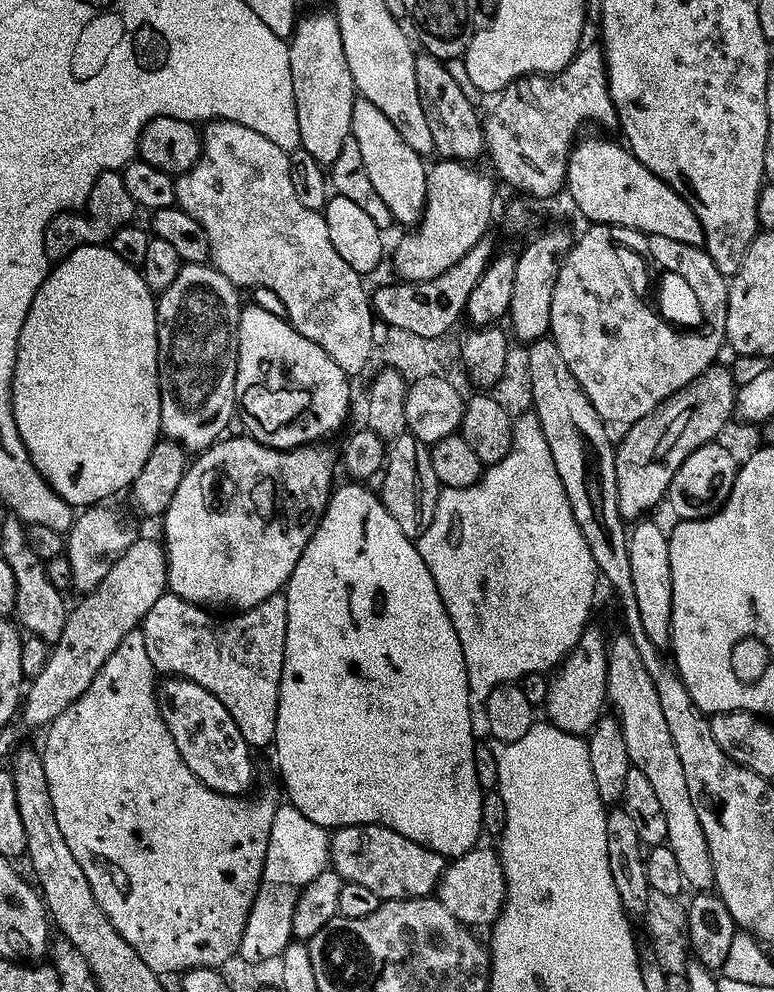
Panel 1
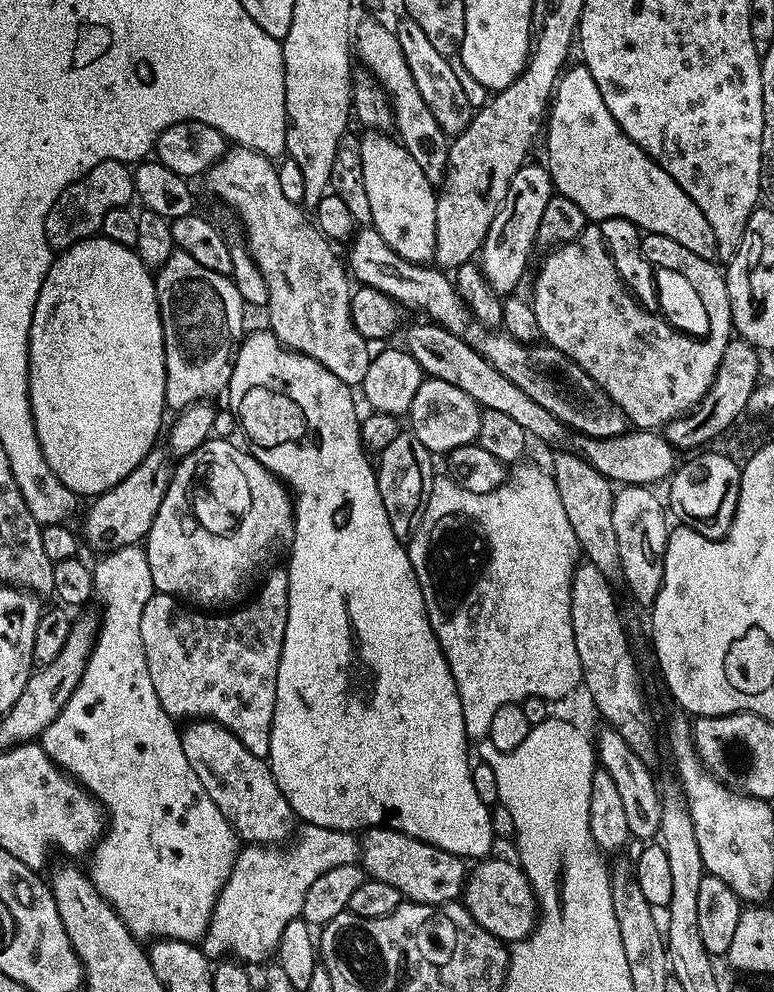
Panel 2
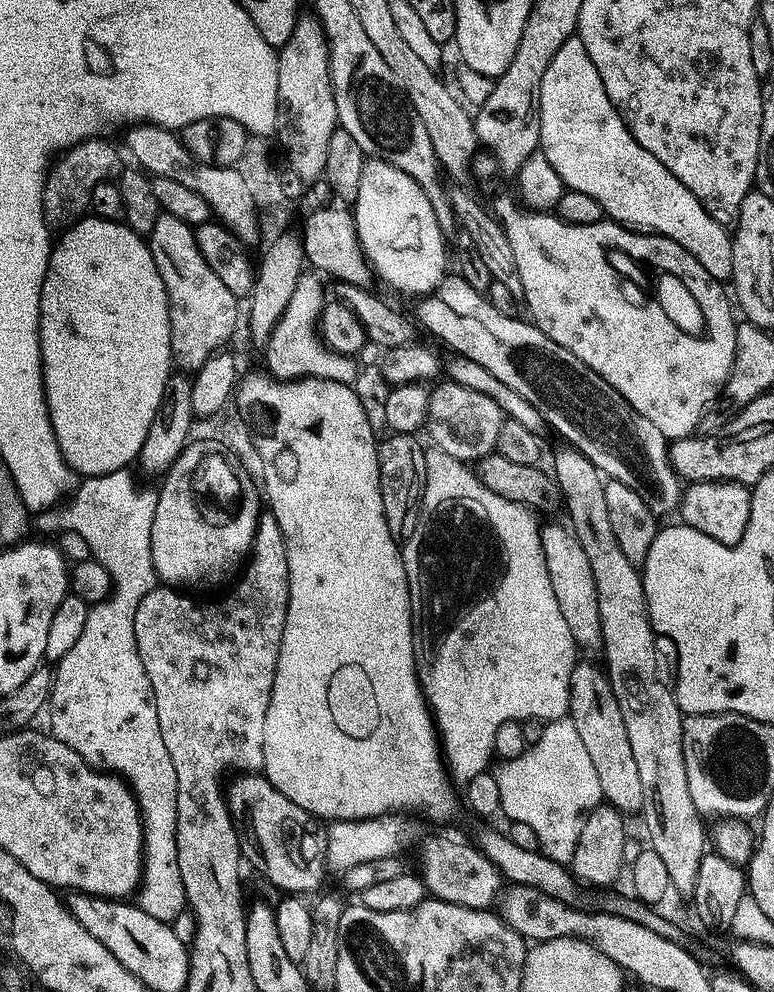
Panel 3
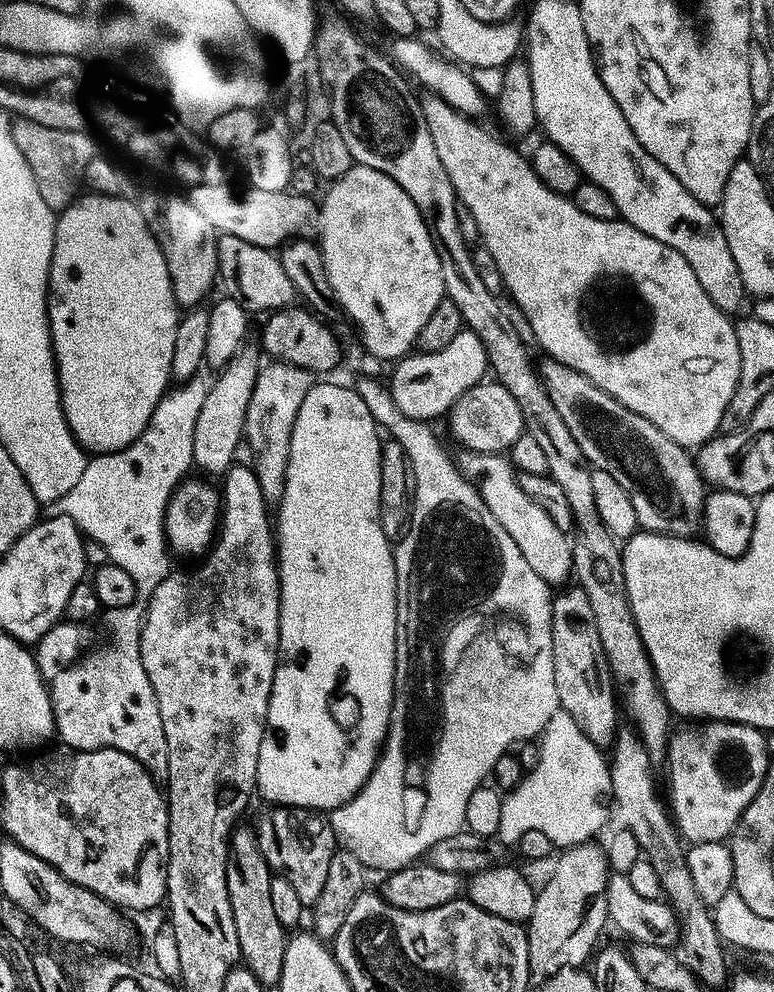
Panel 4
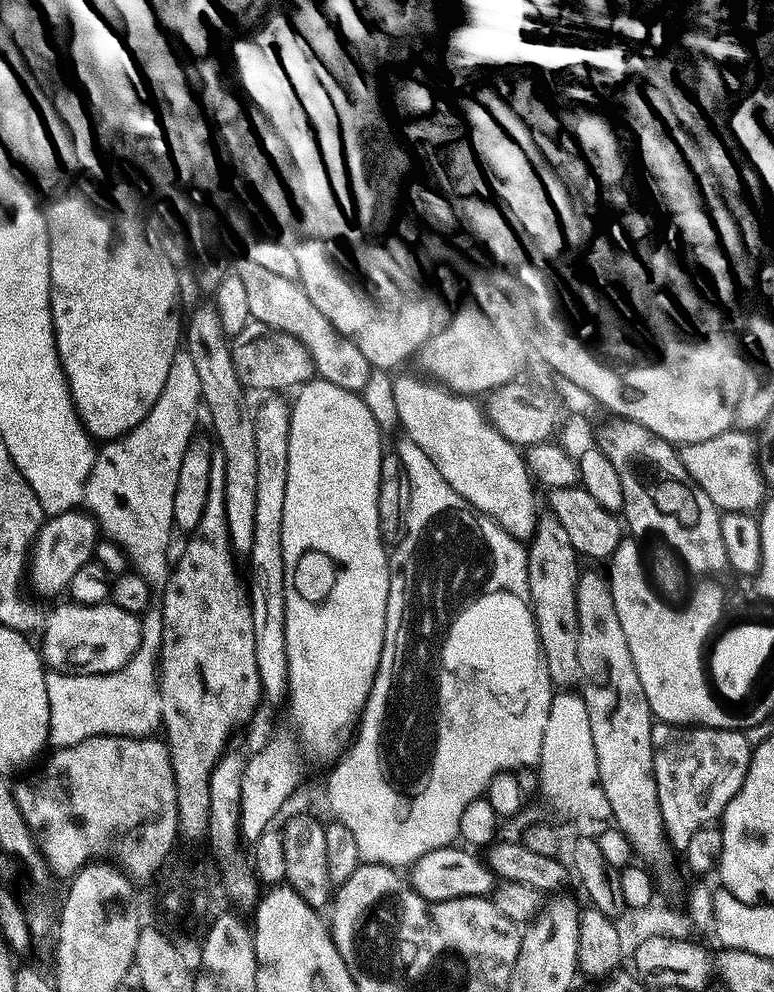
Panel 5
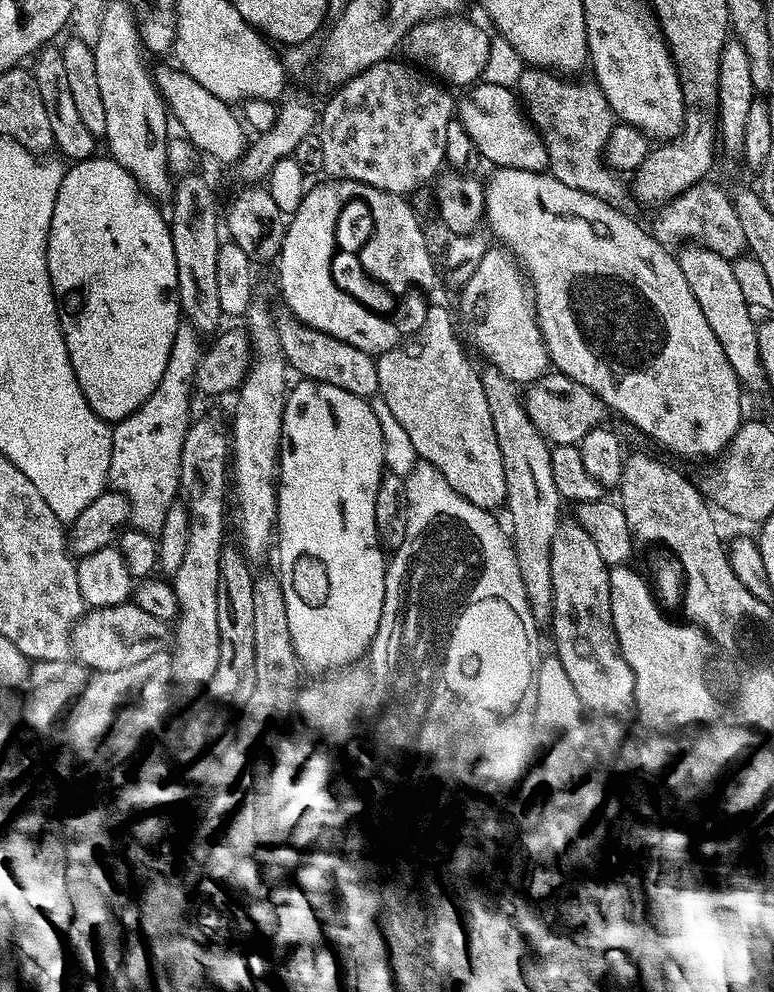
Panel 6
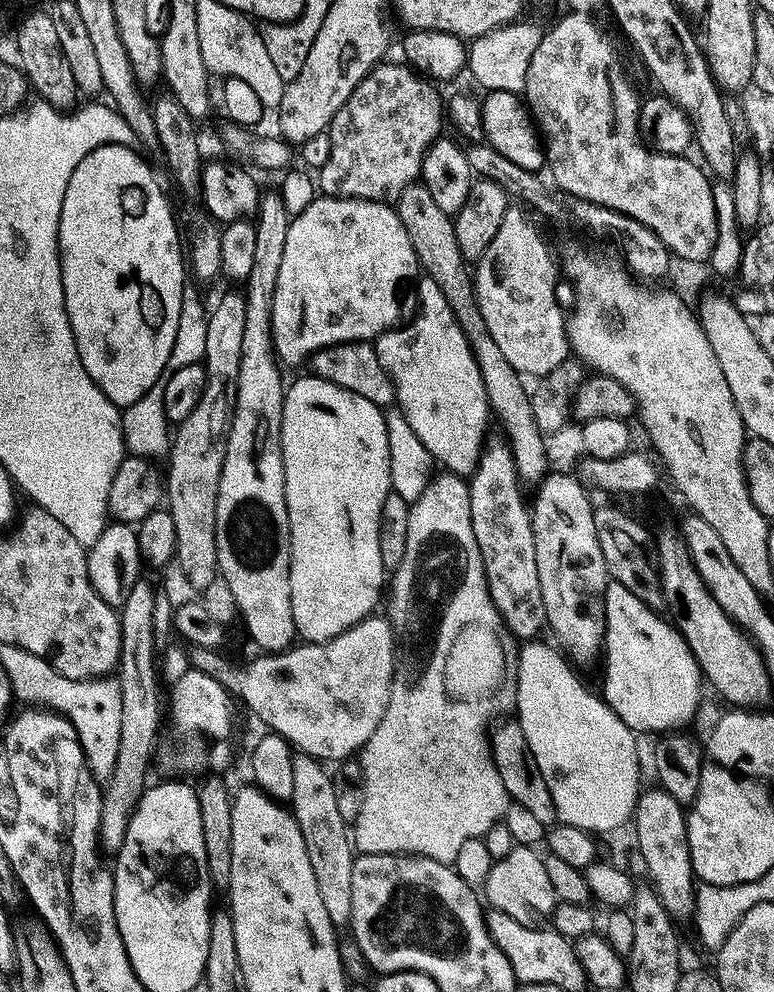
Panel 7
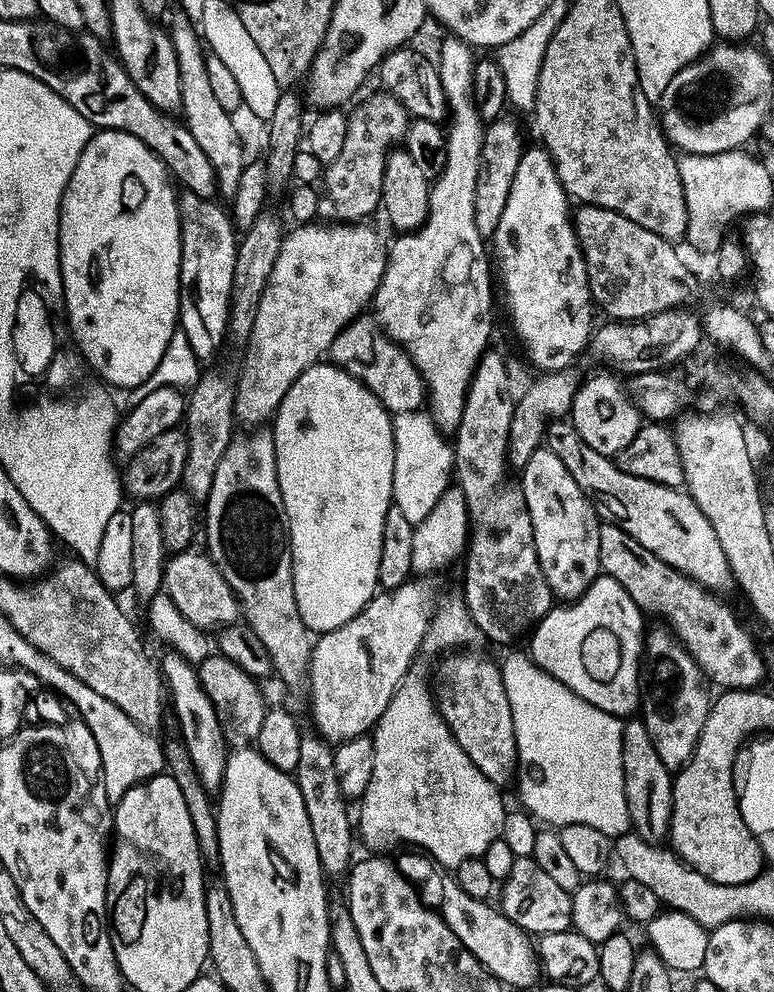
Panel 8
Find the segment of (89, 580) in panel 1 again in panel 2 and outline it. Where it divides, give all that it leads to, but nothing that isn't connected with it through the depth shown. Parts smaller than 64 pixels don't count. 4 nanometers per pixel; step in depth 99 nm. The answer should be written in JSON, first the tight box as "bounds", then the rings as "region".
{"bounds":[83,447,173,549],"region":[[[163,447],[153,448],[142,466],[138,466],[138,470],[130,474],[130,478],[126,478],[114,490],[91,501],[92,509],[84,520],[83,535],[88,535],[92,540],[105,540],[106,543],[112,544],[108,546],[113,549],[139,545],[150,534],[158,510],[162,510],[162,502],[166,498],[173,471],[173,457]]]}

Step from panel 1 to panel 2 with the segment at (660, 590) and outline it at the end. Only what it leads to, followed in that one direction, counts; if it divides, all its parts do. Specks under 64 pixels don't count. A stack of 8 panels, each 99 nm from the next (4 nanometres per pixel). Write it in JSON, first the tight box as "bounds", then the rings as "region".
{"bounds":[614,486,670,606],"region":[[[624,486],[616,492],[614,502],[614,534],[618,536],[618,554],[622,558],[622,580],[628,583],[632,596],[640,604],[651,606],[656,603],[664,581],[664,552],[668,548],[670,527],[668,528],[669,513],[665,505],[655,496],[653,489],[648,486]]]}

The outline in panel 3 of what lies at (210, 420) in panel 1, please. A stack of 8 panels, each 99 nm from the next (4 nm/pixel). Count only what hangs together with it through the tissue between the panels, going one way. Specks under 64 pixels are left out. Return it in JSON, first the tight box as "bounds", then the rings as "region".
{"bounds":[150,214,241,374],"region":[[[167,214],[161,215],[160,221],[154,226],[151,234],[150,247],[154,262],[162,274],[162,282],[168,291],[170,322],[172,323],[172,355],[175,363],[185,368],[181,368],[185,373],[195,374],[210,362],[212,356],[217,356],[229,347],[228,343],[231,342],[232,335],[240,324],[241,301],[234,294],[230,294],[230,290],[226,290],[226,285],[222,283],[222,278],[218,278],[214,270],[210,270],[196,241],[193,225]]]}

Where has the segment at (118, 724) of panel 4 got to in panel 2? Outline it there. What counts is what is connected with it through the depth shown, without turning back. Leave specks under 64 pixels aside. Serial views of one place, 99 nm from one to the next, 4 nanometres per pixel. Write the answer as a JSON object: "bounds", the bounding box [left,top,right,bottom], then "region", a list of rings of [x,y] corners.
{"bounds":[42,546,242,944],"region":[[[140,546],[117,548],[109,553],[109,556],[94,568],[95,595],[108,609],[105,610],[104,620],[102,618],[102,623],[99,625],[95,648],[89,658],[88,668],[77,692],[70,698],[69,704],[61,710],[60,717],[44,732],[42,743],[48,757],[73,780],[77,780],[99,802],[106,813],[106,831],[90,856],[90,861],[92,860],[90,875],[101,896],[124,919],[124,925],[132,931],[132,935],[141,941],[181,940],[183,944],[196,944],[203,936],[205,939],[209,935],[215,906],[231,877],[236,860],[240,856],[242,841],[232,823],[222,814],[222,810],[218,810],[218,806],[214,806],[214,802],[210,798],[210,794],[206,794],[202,782],[198,782],[198,774],[194,774],[194,770],[190,766],[190,758],[186,758],[184,753],[184,741],[178,728],[176,732],[177,721],[164,713],[164,707],[158,698],[158,690],[154,690],[154,678],[150,678],[150,666],[146,662],[146,646],[142,646],[142,614],[144,607],[151,602],[153,596],[157,595],[157,590],[154,586],[154,574],[150,574],[148,553]]]}

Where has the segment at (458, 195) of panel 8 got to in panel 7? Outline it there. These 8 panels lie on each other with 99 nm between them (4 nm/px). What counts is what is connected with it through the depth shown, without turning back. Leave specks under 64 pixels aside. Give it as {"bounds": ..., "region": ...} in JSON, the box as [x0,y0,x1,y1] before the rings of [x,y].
{"bounds":[374,278,490,478],"region":[[[424,278],[420,284],[420,313],[412,324],[405,323],[376,337],[374,347],[382,366],[392,375],[396,384],[396,404],[403,412],[406,422],[414,429],[414,434],[422,438],[422,446],[430,450],[433,461],[456,476],[471,478],[483,458],[490,420],[490,405],[486,382],[482,370],[474,358],[474,350],[440,287],[431,278]]]}

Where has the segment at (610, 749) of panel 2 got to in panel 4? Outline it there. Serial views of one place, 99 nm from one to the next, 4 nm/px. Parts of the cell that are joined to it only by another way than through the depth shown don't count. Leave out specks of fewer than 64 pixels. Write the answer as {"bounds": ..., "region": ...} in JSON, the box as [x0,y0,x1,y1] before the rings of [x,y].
{"bounds":[552,590,618,750],"region":[[[583,590],[576,592],[564,592],[555,597],[552,602],[553,610],[553,640],[554,640],[554,684],[558,686],[558,698],[563,712],[570,714],[574,722],[590,738],[590,742],[596,744],[601,750],[611,749],[616,743],[618,726],[618,690],[614,685],[612,668],[608,665],[608,659],[602,646],[602,638],[598,634],[595,621],[596,615],[590,606],[590,598],[586,598]]]}

